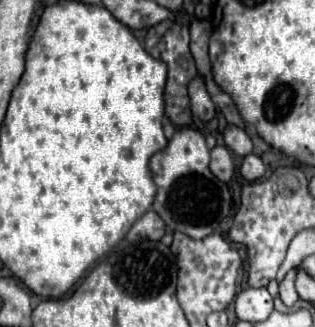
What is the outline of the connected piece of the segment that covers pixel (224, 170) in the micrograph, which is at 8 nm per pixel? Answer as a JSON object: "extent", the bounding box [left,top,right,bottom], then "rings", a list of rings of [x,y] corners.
{"extent":[209,146,235,182],"rings":[[[215,146],[211,150],[211,164],[209,164],[211,172],[223,180],[223,182],[229,182],[233,172],[235,172],[235,166],[233,166],[233,160],[231,160],[231,154],[225,146]]]}

